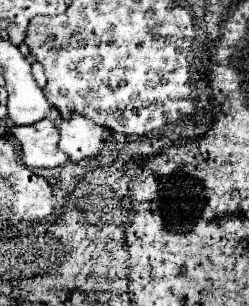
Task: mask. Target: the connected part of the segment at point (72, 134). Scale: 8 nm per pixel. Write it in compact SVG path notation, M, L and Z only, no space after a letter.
M62 116L54 118L60 132L58 148L66 152L74 162L96 158L100 154L102 142L106 138L106 128L92 124L92 120L84 116L72 116L72 120L62 120Z

